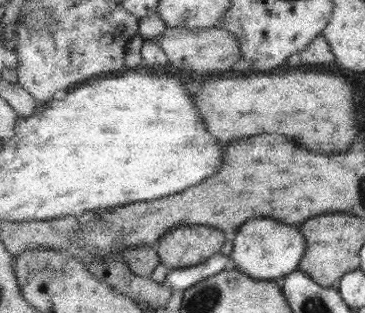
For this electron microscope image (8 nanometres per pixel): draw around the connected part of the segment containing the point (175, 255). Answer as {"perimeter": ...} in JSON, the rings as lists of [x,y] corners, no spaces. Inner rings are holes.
{"perimeter":[[[206,224],[176,226],[159,241],[158,255],[171,270],[204,263],[226,243],[224,231]]]}

